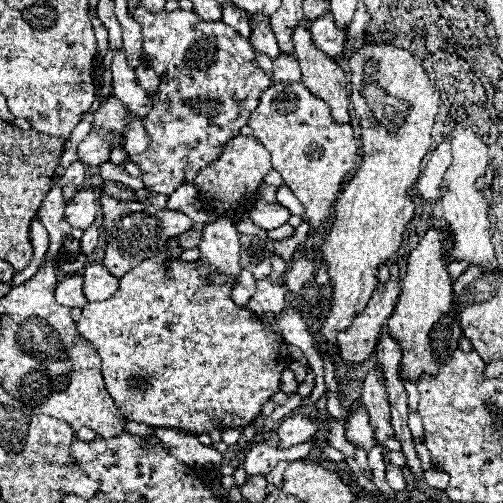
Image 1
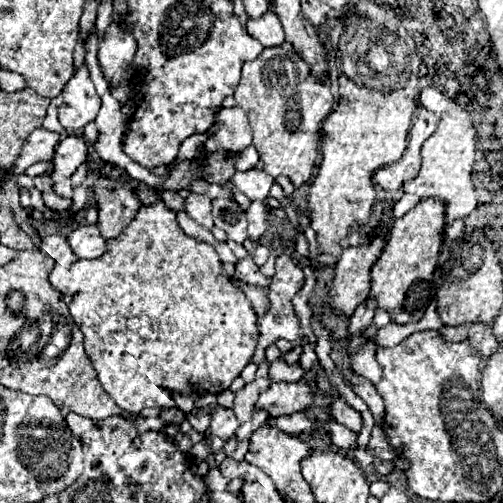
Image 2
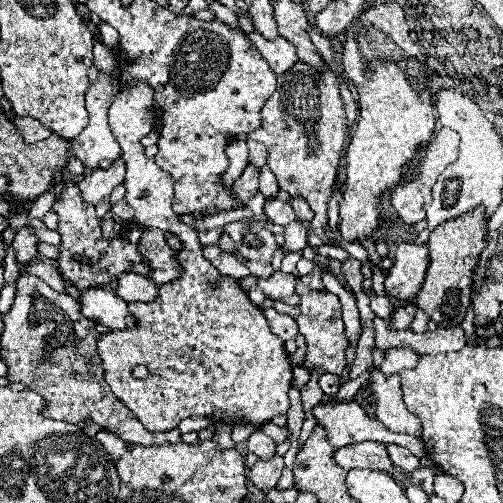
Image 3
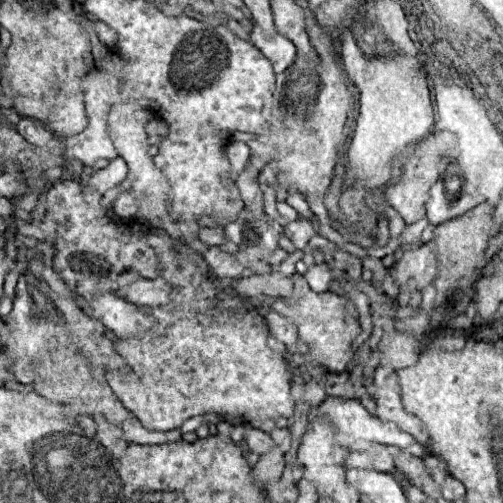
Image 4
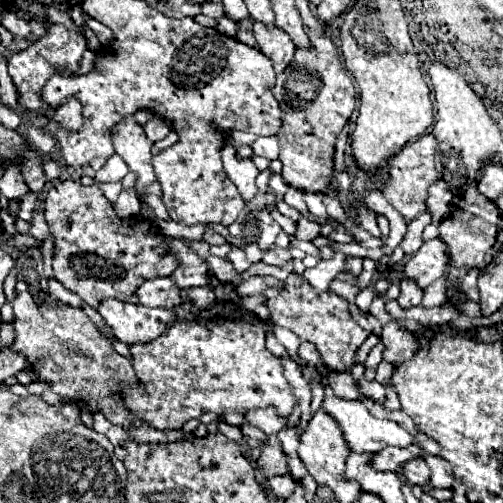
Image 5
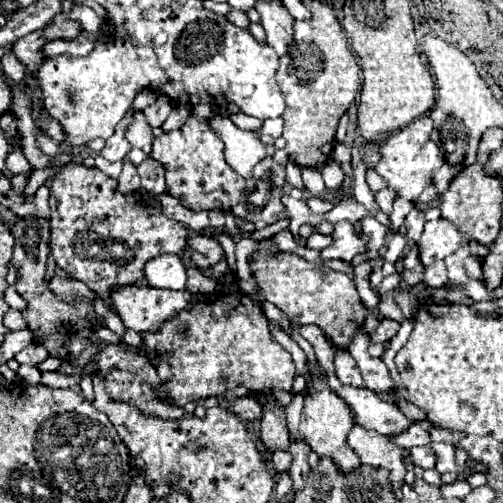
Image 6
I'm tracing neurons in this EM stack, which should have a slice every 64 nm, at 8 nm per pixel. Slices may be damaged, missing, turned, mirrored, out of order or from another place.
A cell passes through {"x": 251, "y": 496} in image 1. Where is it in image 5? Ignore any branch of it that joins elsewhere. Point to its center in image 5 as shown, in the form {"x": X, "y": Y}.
{"x": 274, "y": 462}

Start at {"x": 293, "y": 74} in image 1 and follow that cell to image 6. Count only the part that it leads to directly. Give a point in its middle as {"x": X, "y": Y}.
{"x": 277, "y": 22}

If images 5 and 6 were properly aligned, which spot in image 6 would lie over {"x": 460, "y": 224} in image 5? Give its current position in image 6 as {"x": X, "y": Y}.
{"x": 461, "y": 205}

